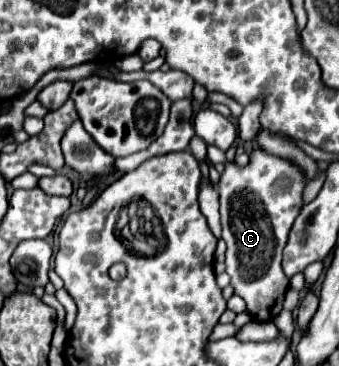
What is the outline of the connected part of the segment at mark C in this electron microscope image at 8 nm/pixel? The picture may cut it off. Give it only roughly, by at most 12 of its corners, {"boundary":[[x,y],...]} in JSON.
{"boundary":[[263,148],[219,180],[227,274],[253,320],[281,312],[281,252],[307,176]]}

